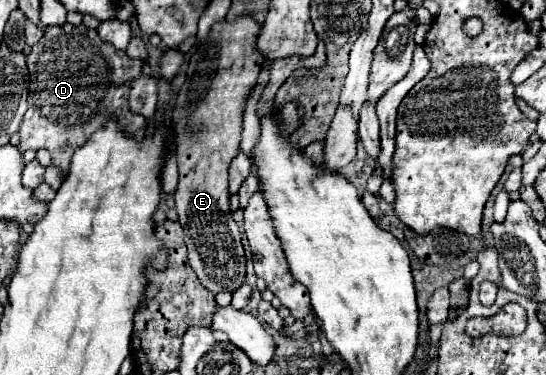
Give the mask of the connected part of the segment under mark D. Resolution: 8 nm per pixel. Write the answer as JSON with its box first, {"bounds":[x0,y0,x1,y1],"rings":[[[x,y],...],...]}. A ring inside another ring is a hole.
{"bounds":[18,22,146,172],"rings":[[[68,22],[62,24],[62,26],[48,26],[44,30],[42,40],[28,54],[30,98],[28,98],[28,110],[26,110],[22,126],[20,126],[20,144],[18,144],[20,152],[48,148],[50,154],[52,154],[52,164],[60,166],[66,172],[68,164],[70,164],[72,150],[82,146],[90,138],[90,134],[94,134],[94,130],[98,130],[104,124],[104,120],[110,118],[110,116],[116,116],[120,120],[120,124],[132,136],[138,136],[138,140],[140,140],[144,136],[146,118],[130,112],[128,92],[130,92],[132,78],[142,72],[142,64],[144,64],[142,60],[128,58],[126,52],[116,50],[114,46],[102,42],[98,38],[96,30],[92,30],[92,28],[72,26]]]}

